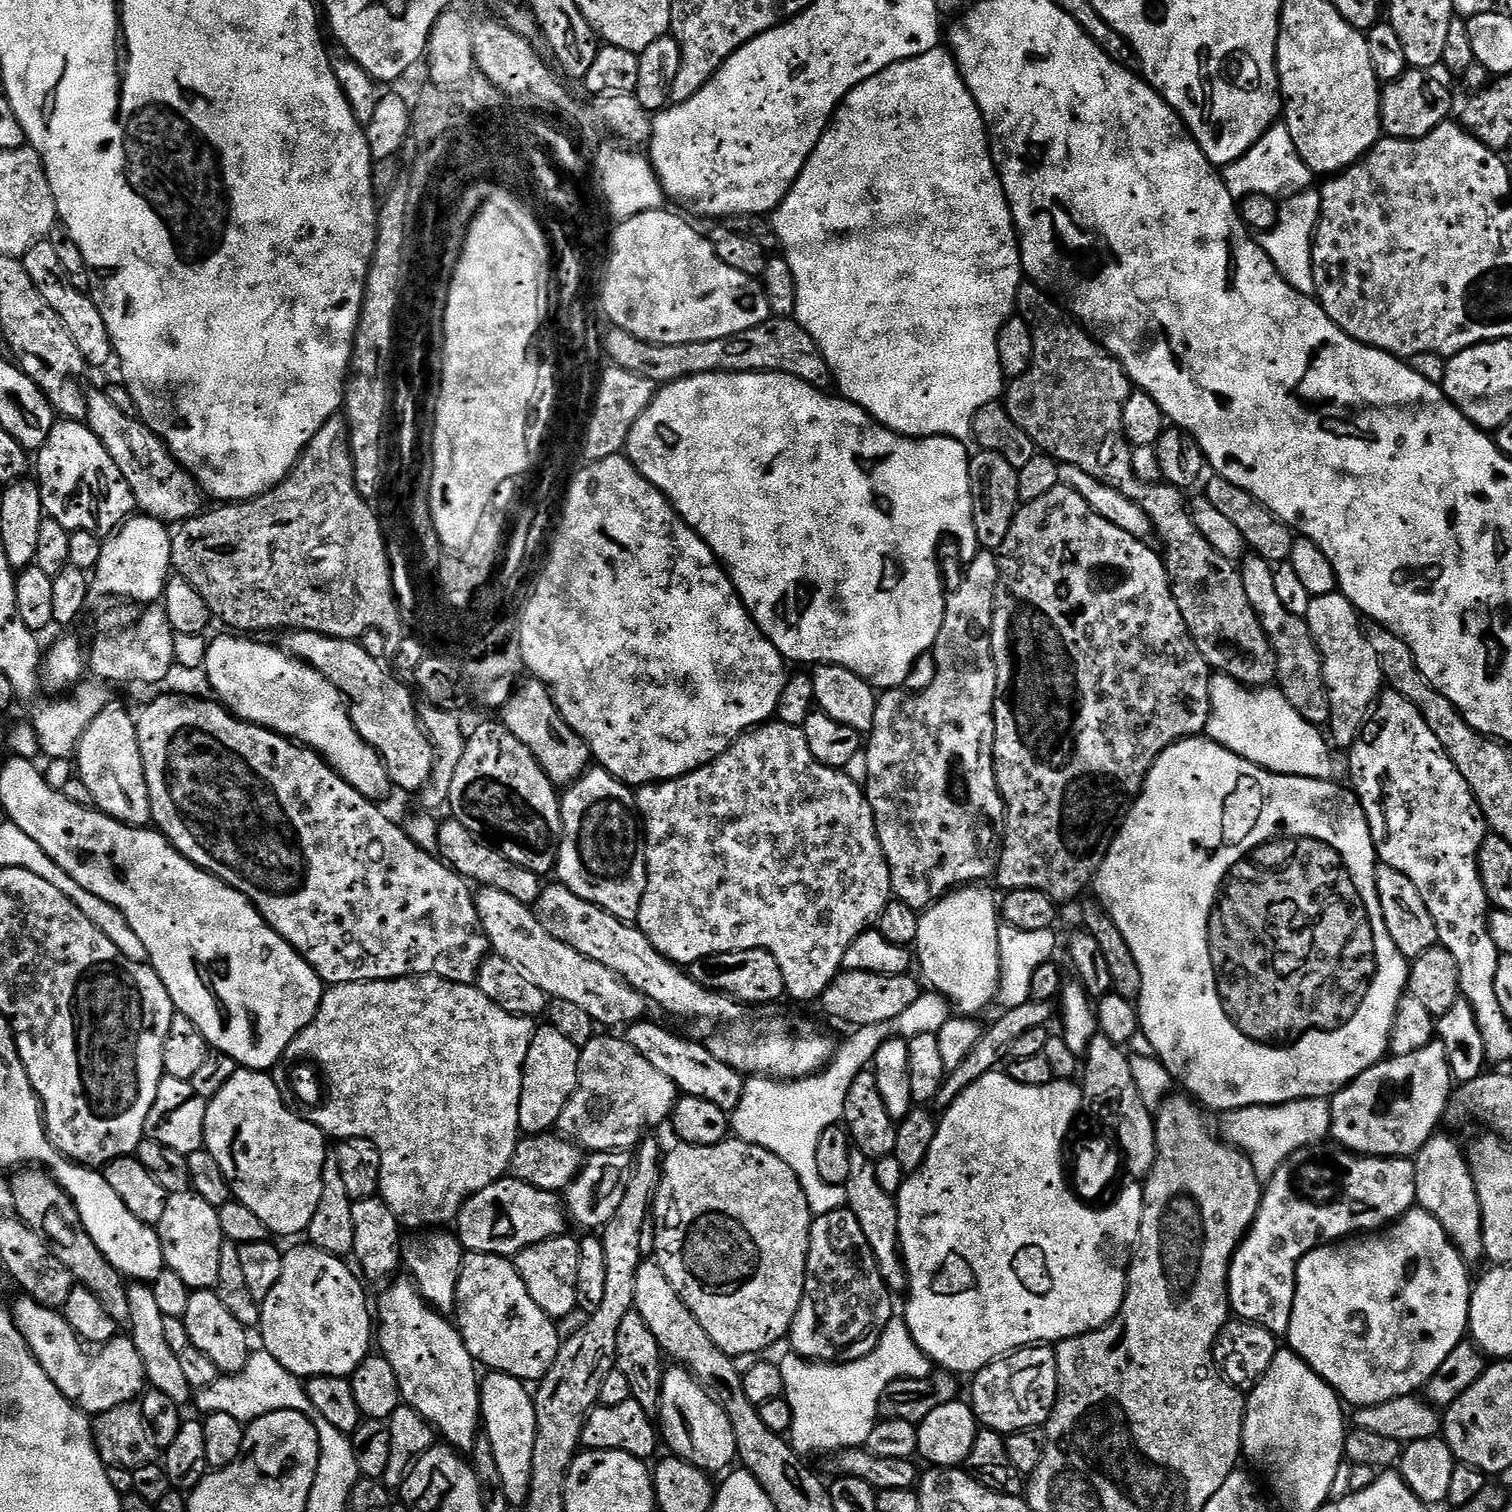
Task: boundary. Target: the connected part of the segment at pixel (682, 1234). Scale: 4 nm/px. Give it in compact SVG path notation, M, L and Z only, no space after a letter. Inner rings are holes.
M729 1138L718 1142L714 1146L694 1146L683 1142L675 1145L677 1148L667 1149L662 1160L662 1171L660 1173L659 1189L653 1200L652 1215L655 1220L655 1250L654 1260L670 1279L670 1284L674 1286L679 1297L686 1302L687 1308L702 1330L714 1342L714 1346L721 1348L727 1356L735 1357L742 1354L754 1354L762 1352L768 1346L772 1346L778 1339L786 1336L786 1316L784 1320L784 1304L788 1310L795 1309L802 1291L802 1286L806 1282L806 1270L808 1269L808 1243L810 1242L810 1230L814 1219L808 1199L804 1193L803 1186L798 1182L794 1170L778 1158L770 1150L766 1150L757 1144L751 1144L739 1138Z

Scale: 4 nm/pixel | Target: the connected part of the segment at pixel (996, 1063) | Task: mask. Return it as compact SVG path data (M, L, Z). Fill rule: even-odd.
M1027 1000L1026 1002L1022 1002L1022 1006L1014 1006L1013 1008L1005 1008L1003 1011L999 1013L1001 1016L997 1018L996 1021L993 1022L992 1025L985 1027L983 1031L981 1031L980 1037L978 1038L978 1042L974 1042L973 1048L970 1050L970 1054L966 1054L966 1058L962 1058L962 1063L959 1064L953 1072L947 1073L944 1077L944 1081L942 1082L942 1086L938 1090L938 1094L936 1095L936 1099L934 1101L934 1108L937 1113L942 1114L950 1107L953 1102L962 1094L962 1090L966 1090L970 1087L974 1082L978 1082L978 1078L982 1078L986 1075L987 1072L995 1072L997 1069L1001 1067L1011 1057L1012 1047L1014 1046L1014 1038L1019 1038L1021 1034L1026 1034L1026 1030L1034 1030L1035 1028L1043 1028L1049 1022L1048 1019L1053 1019L1054 1016L1054 1008L1051 1003L1047 1000Z

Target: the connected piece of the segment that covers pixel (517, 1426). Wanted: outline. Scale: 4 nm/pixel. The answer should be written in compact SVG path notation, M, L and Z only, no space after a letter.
M489 1371L480 1386L480 1415L483 1431L494 1446L494 1458L502 1477L502 1490L513 1506L522 1506L530 1494L530 1470L534 1466L534 1438L536 1437L536 1402L531 1391L527 1392L525 1381L505 1372Z

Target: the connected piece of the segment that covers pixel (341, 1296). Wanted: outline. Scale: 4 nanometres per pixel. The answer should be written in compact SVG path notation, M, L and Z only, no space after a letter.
M303 1247L284 1252L282 1278L278 1278L278 1286L270 1290L260 1305L258 1335L264 1339L263 1351L269 1352L279 1364L286 1366L290 1374L301 1378L351 1377L352 1371L370 1355L371 1348L368 1347L374 1344L374 1316L370 1304L368 1308L368 1296L363 1288L365 1285L355 1271L352 1273L344 1265L347 1263L341 1257L323 1252L321 1248Z

